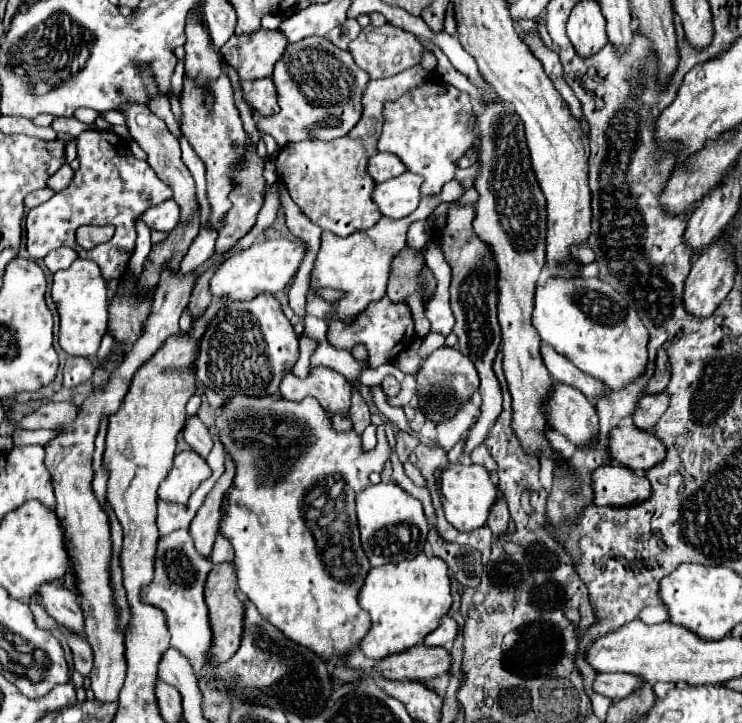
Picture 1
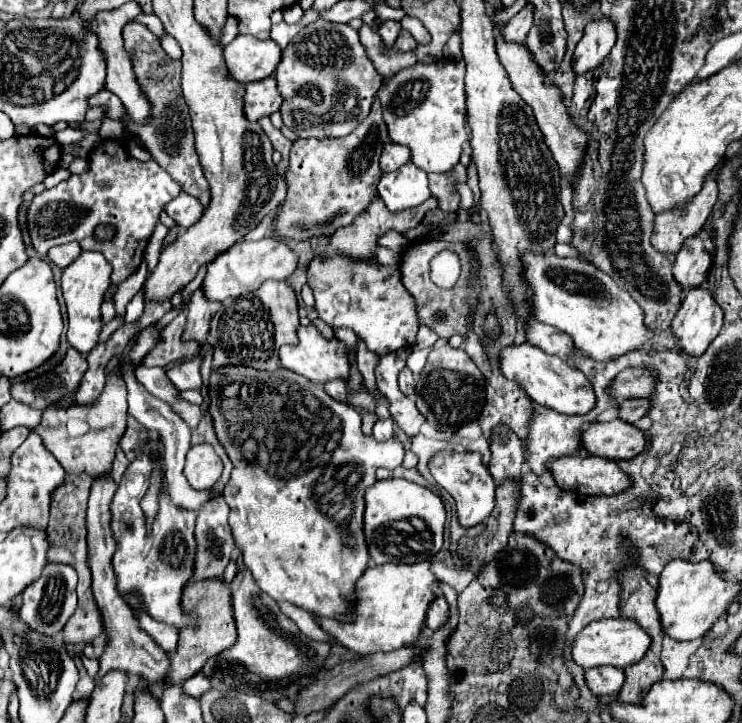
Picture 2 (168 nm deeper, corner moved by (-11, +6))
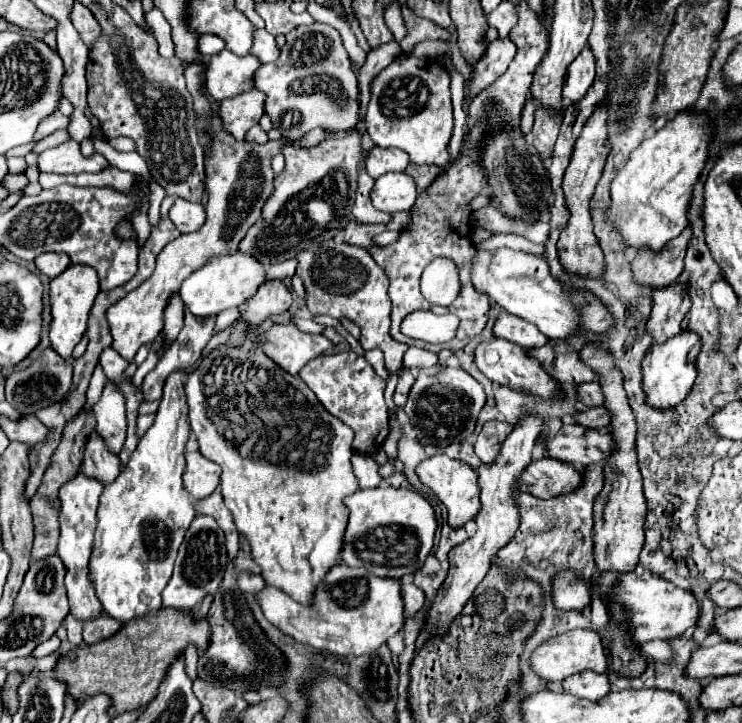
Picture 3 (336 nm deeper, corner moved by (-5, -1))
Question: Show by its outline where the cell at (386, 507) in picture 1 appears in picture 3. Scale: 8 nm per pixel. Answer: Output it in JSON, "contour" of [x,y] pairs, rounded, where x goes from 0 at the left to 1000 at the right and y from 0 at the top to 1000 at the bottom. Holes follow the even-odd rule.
{"contour":[[[513,669],[500,678],[481,678],[462,694],[470,705],[470,722],[462,741],[460,775],[468,783],[487,783],[513,799],[543,799],[562,791],[581,763],[589,719],[581,697],[551,675],[527,675]]]}

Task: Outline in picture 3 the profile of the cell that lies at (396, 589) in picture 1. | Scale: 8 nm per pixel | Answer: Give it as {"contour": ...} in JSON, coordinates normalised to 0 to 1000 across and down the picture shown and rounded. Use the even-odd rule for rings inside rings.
{"contour":[[[454,780],[438,794],[422,819],[419,838],[398,833],[389,822],[368,811],[357,811],[352,819],[346,819],[344,830],[349,833],[354,852],[381,877],[406,891],[416,891],[457,907],[487,907],[508,899],[543,869],[538,802],[508,799],[500,791],[492,791],[492,786],[470,786],[468,780]]]}

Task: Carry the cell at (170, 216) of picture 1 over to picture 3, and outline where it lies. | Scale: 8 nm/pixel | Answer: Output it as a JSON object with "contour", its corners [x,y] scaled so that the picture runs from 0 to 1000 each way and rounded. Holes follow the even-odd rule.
{"contour":[[[239,274],[233,288],[228,290],[228,302],[241,315],[241,321],[263,321],[276,307],[276,288],[265,279]]]}

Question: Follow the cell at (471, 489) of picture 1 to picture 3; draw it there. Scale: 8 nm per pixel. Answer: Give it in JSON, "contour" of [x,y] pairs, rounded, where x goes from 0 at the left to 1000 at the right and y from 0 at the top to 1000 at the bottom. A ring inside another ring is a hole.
{"contour":[[[592,628],[592,631],[584,631],[584,633],[570,636],[562,645],[559,653],[562,653],[565,664],[573,672],[578,672],[584,678],[584,683],[600,697],[600,703],[605,708],[605,716],[602,716],[605,728],[619,730],[629,719],[637,719],[643,714],[643,708],[648,705],[648,697],[646,697],[646,675],[643,675],[643,653],[629,639],[608,636],[605,631]]]}

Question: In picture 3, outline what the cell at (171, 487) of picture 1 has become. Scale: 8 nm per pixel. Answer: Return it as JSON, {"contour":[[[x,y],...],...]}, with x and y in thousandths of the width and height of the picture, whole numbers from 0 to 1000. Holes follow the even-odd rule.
{"contour":[[[252,625],[252,650],[247,656],[247,672],[263,692],[279,689],[290,680],[295,669],[295,656],[298,647],[290,639],[279,636],[268,625]]]}

